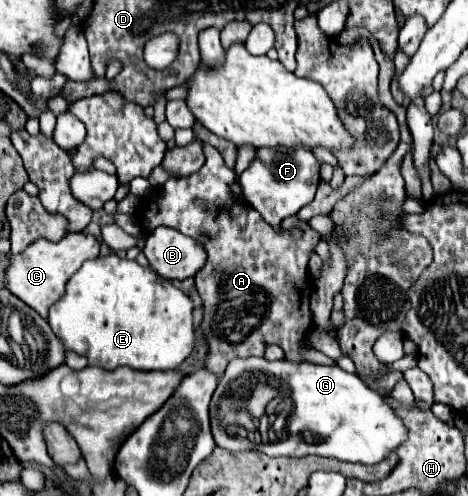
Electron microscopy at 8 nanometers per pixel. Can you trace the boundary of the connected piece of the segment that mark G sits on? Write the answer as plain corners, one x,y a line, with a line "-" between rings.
246,357
246,359
232,359
226,367
224,377
218,383
218,389
212,397
212,411
216,411
216,399
226,391
228,383
242,375
242,371
268,371
278,379
284,379
292,389
292,415
288,419
288,439
280,443
248,443
248,439
228,439
224,429
216,419
212,421
212,437
218,447
240,453
240,451
260,451
268,457
306,457
306,455
320,455
320,457
336,457
340,461
350,463
380,463
388,453
392,453
404,439
406,431
394,411
384,403
380,395
370,391
364,381
340,369
338,365
314,365
314,363
292,363
288,359
266,361
264,357

